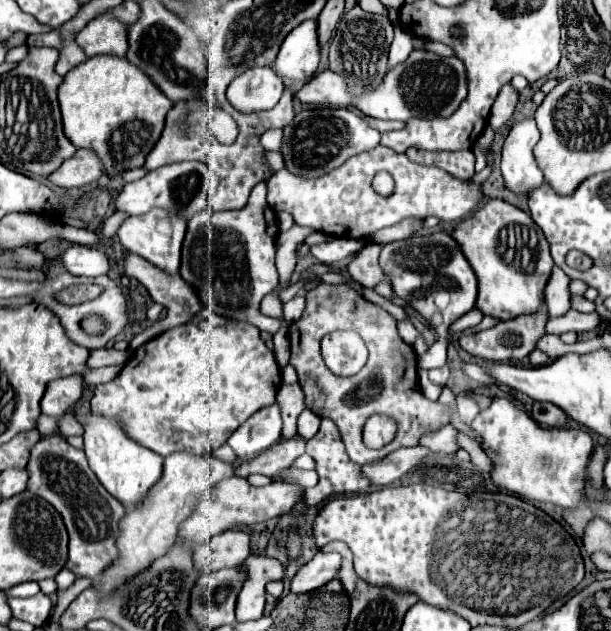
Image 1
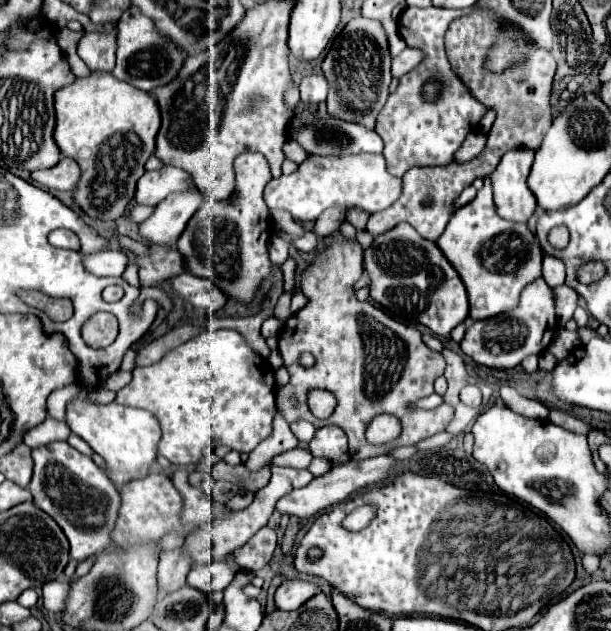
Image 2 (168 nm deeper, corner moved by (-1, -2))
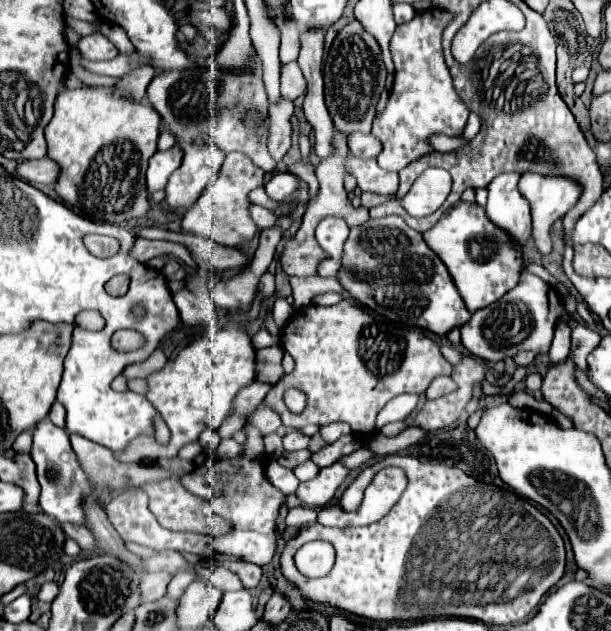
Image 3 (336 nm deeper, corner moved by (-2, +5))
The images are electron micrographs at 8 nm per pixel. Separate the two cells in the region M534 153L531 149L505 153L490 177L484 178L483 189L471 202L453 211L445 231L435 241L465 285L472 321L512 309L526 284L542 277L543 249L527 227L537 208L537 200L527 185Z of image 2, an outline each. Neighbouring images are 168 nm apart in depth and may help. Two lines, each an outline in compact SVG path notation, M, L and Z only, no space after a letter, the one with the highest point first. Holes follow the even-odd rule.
M531 149L509 150L490 175L495 211L502 219L527 223L537 208L527 185L534 153Z
M485 177L483 189L477 192L471 202L453 211L445 231L435 241L465 285L469 304L468 317L472 321L497 316L512 309L518 304L526 284L542 277L543 249L538 244L536 234L527 226L527 223L511 222L497 215L493 203L491 177Z

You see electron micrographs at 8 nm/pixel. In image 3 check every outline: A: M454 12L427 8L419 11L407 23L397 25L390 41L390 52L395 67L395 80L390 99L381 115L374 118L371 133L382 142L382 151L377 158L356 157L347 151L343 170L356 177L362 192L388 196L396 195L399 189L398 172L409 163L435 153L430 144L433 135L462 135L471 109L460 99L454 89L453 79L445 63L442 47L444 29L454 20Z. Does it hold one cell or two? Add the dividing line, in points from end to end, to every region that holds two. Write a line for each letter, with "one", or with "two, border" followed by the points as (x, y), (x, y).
A: two, border (377, 158), (379, 166), (386, 170), (397, 172)

